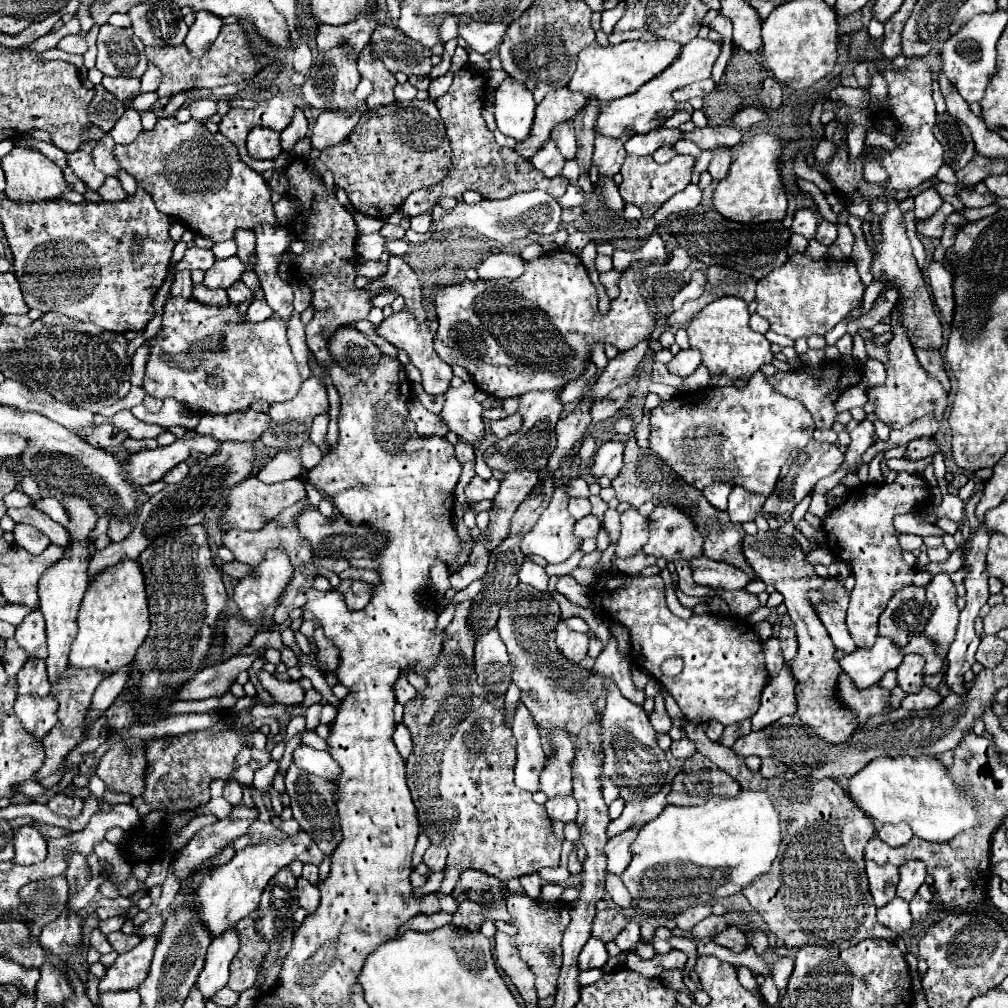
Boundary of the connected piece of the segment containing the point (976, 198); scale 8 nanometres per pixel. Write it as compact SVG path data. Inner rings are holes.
M978 183L972 191L960 191L960 199L966 207L986 207L996 203L996 195L992 195L984 183Z

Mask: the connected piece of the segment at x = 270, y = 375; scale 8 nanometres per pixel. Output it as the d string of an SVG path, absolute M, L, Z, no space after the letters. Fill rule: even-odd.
M168 295L162 313L162 331L146 341L150 347L144 373L146 393L156 399L172 397L192 413L234 413L246 411L254 399L264 399L268 403L292 399L300 389L302 379L290 351L286 323L278 315L256 323L254 327L240 327L242 323L244 315L238 313L232 303L228 303L228 307L206 307L204 303L196 303L196 299ZM208 377L220 377L224 381L222 389L214 391L214 387L206 383Z

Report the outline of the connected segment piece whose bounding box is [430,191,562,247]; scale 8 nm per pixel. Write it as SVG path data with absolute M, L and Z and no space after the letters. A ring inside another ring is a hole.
M528 191L528 193L514 193L502 201L490 201L482 199L480 203L468 205L460 201L452 211L444 213L440 221L434 221L430 227L430 233L444 231L444 229L456 229L456 227L468 227L476 229L478 235L500 241L500 245L508 247L516 239L528 237L528 233L538 233L538 235L550 235L556 233L562 219L560 219L560 205L554 197L550 197L546 191Z

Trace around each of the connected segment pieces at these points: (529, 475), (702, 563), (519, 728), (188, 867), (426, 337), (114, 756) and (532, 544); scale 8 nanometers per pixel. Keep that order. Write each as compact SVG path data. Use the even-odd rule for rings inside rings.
M510 471L504 475L500 491L494 497L488 523L488 543L492 543L492 551L500 545L500 539L508 537L508 525L516 507L526 499L536 483L538 477L534 471Z
M708 557L690 559L692 563L692 577L698 585L718 587L718 589L744 589L750 579L738 567L732 567L724 561L712 561Z
M522 703L516 705L512 731L518 741L518 763L516 763L516 785L530 793L538 791L538 777L544 769L544 751L540 747L540 735L532 715Z
M240 803L232 807L232 813L226 819L218 819L214 825L208 825L202 831L198 831L174 863L176 877L186 879L194 867L218 855L228 843L246 833L256 819L258 811L254 807L246 807L244 803Z
M406 309L402 313L394 313L390 319L386 319L376 331L378 335L382 335L386 341L390 341L392 345L396 347L402 347L404 351L408 351L410 359L412 359L412 365L422 373L422 387L426 393L430 395L440 395L444 393L448 387L450 387L450 381L454 377L452 373L452 367L448 363L444 363L434 347L432 347L432 339L434 339L434 333L436 333L436 327L438 323L436 321L426 321L426 323L418 323Z
M122 739L102 757L96 775L108 789L138 797L144 791L144 771L144 743L140 739Z
M556 487L550 505L540 515L538 523L522 539L524 555L540 555L548 563L566 561L576 549L580 539L572 535L574 519L568 513L568 495L562 487Z

